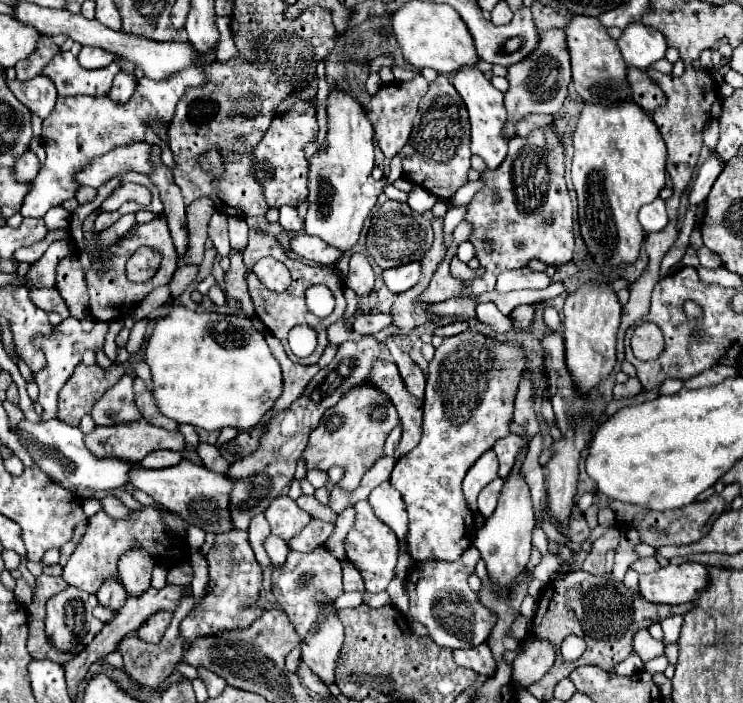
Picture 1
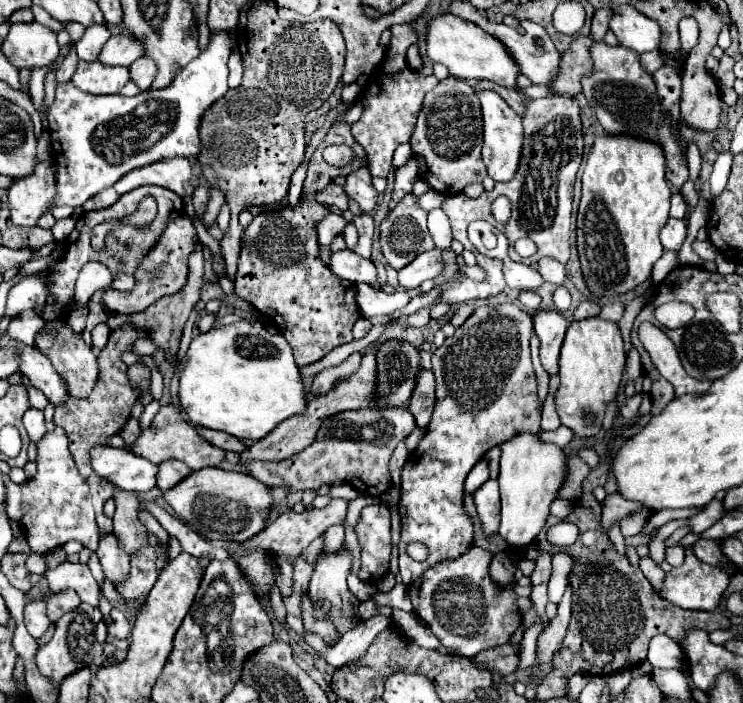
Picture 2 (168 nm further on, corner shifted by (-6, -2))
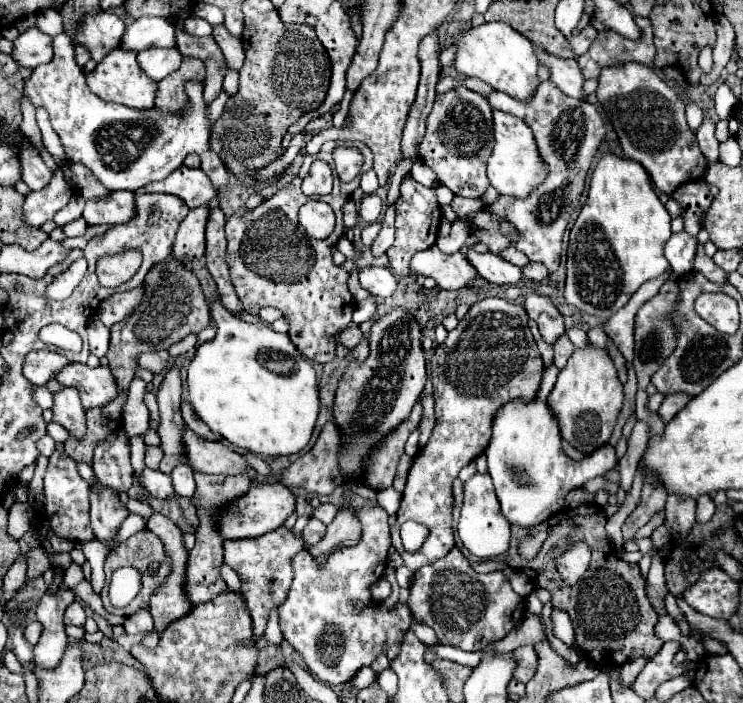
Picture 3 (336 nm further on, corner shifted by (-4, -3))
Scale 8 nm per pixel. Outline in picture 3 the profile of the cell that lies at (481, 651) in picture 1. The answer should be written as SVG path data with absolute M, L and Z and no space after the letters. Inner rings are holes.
M520 646L514 650L514 658L516 658L516 670L514 670L514 678L520 682L528 682L534 676L538 658L532 646Z

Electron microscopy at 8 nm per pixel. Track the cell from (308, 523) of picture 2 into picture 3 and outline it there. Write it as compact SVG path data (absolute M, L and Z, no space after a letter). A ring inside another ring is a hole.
M280 526L266 536L258 536L252 540L230 540L224 542L224 562L232 566L238 576L244 580L242 594L246 598L246 604L250 606L250 614L254 616L254 640L258 640L266 630L268 612L272 606L280 606L286 600L288 588L294 578L292 558L304 550L304 538L302 534L294 534L292 528Z

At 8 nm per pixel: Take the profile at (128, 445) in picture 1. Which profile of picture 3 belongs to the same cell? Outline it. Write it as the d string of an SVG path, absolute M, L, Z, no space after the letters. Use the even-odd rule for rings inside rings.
M182 428L182 446L186 464L200 474L226 474L234 476L240 472L248 472L252 480L256 480L256 470L252 470L244 458L234 452L224 442L210 442L196 436L190 428Z

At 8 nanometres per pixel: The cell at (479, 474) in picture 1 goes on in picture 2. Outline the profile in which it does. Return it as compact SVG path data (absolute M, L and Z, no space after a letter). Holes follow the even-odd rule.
M482 459L482 461L478 461L478 463L472 467L472 471L468 473L466 483L464 483L464 489L466 489L468 493L472 493L472 491L478 489L484 481L488 481L488 463Z

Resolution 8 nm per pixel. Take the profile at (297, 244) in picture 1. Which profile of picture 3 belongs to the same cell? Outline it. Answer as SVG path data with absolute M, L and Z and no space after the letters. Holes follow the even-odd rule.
M366 266L358 270L358 278L360 278L360 286L378 298L392 296L392 292L396 290L396 278L388 268Z

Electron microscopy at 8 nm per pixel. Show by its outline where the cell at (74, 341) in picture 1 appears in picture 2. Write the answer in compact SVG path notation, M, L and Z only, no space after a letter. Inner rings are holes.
M56 427L38 443L36 465L36 475L22 485L12 483L10 477L4 475L6 513L12 521L18 521L22 525L32 551L38 555L48 555L52 549L74 539L84 543L88 549L96 551L100 531L94 519L90 487L86 479L78 473L76 463L72 461L64 429Z

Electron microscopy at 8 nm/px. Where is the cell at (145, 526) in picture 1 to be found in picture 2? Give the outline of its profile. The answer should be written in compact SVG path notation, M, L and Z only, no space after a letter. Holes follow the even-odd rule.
M64 561L60 567L50 569L46 573L46 579L48 579L48 585L54 593L60 593L64 589L74 589L84 603L90 603L96 607L100 601L98 583L92 577L88 565Z

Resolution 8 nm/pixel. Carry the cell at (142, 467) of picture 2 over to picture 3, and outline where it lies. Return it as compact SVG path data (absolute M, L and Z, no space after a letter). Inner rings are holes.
M144 468L142 474L134 474L134 478L154 496L158 498L168 498L174 490L172 490L172 482L168 474L162 474L158 470L152 468Z

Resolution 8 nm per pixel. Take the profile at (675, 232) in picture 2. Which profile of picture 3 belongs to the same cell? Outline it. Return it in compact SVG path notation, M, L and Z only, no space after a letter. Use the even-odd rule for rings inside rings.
M684 230L672 234L664 244L664 256L676 274L686 274L692 270L694 254L696 254L696 238L692 238Z

